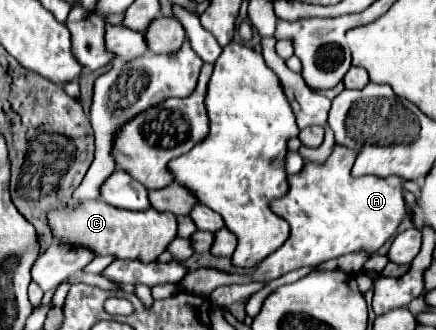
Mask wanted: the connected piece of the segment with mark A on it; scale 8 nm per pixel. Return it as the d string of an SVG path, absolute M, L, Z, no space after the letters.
M336 145L332 155L324 165L316 165L306 161L302 173L290 175L290 189L282 199L272 203L274 213L284 217L290 223L288 241L268 255L254 273L238 275L226 273L214 267L198 267L188 271L178 281L178 289L208 297L216 287L234 285L234 283L250 283L250 281L272 281L294 269L306 265L318 265L328 259L342 257L346 253L354 253L364 249L366 253L378 251L398 229L402 219L406 217L406 201L402 197L402 179L400 177L354 177L354 151Z

